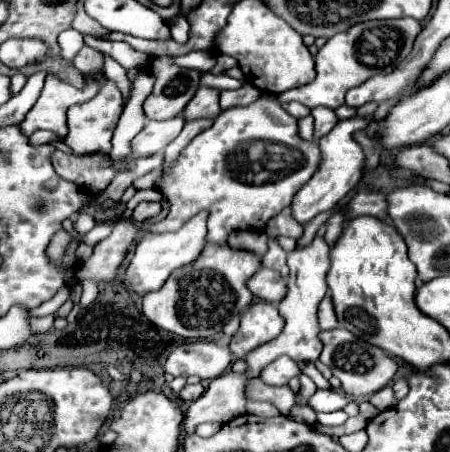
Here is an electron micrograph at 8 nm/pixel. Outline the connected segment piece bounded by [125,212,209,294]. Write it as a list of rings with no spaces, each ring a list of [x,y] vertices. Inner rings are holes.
[[[199,212],[185,222],[177,232],[145,232],[135,248],[135,256],[125,272],[125,286],[131,292],[147,294],[159,290],[173,270],[191,264],[207,246],[207,216],[209,212]]]

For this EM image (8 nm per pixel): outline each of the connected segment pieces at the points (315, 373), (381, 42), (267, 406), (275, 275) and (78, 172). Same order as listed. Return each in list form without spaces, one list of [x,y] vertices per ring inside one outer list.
[[[303,362],[303,364],[299,364],[299,368],[301,368],[301,372],[303,374],[307,374],[315,384],[317,384],[317,388],[323,388],[323,390],[327,390],[327,388],[331,388],[329,386],[329,382],[323,378],[323,374],[315,368],[315,364],[309,364],[309,362]]]
[[[401,18],[401,20],[361,22],[349,28],[347,32],[331,36],[325,42],[325,46],[319,48],[319,52],[315,54],[317,78],[303,88],[287,90],[283,94],[283,102],[297,100],[307,108],[327,106],[331,110],[337,110],[339,106],[345,104],[345,92],[349,92],[349,88],[361,86],[365,80],[369,80],[375,74],[389,74],[395,68],[395,64],[405,60],[419,32],[421,32],[421,24],[417,20]]]
[[[247,402],[247,412],[261,416],[261,418],[271,418],[279,416],[279,410],[271,402]]]
[[[261,268],[257,270],[251,278],[247,288],[253,292],[255,298],[265,300],[265,302],[279,302],[287,294],[287,284],[279,276],[279,272]]]
[[[55,150],[51,156],[51,164],[61,178],[71,180],[79,184],[83,190],[93,194],[101,194],[117,174],[109,162],[109,156],[101,154],[89,154],[77,158],[73,154]]]

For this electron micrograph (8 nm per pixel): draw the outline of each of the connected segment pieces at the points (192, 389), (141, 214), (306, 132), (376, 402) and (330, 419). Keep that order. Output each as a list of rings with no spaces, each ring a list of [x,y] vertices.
[[[187,384],[187,386],[179,392],[179,398],[181,398],[183,402],[193,402],[193,400],[197,400],[197,398],[201,396],[201,392],[203,392],[203,386],[201,386],[201,384]]]
[[[141,202],[135,210],[133,210],[133,220],[147,220],[147,218],[153,218],[157,216],[157,212],[161,212],[161,204],[159,202]]]
[[[313,116],[301,118],[299,120],[299,135],[310,142],[316,142],[314,138],[314,119]]]
[[[385,386],[383,390],[371,394],[371,396],[369,396],[369,402],[371,402],[375,408],[379,408],[379,410],[387,410],[387,408],[391,408],[391,406],[397,404],[397,400],[393,398],[391,386]]]
[[[341,410],[331,413],[317,412],[317,420],[319,420],[321,424],[325,424],[325,426],[339,426],[339,424],[343,424],[343,422],[347,420],[347,414],[341,412]]]

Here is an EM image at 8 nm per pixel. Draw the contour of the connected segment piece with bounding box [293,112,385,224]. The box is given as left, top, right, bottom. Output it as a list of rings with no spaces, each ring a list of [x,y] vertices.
[[[373,112],[369,116],[353,116],[349,120],[341,120],[341,122],[337,122],[337,126],[327,136],[323,136],[319,140],[319,148],[321,148],[319,168],[311,176],[311,180],[293,198],[293,218],[295,220],[305,224],[313,216],[317,216],[319,212],[331,210],[351,192],[351,188],[357,186],[357,182],[363,176],[367,156],[365,156],[365,150],[361,148],[361,144],[355,140],[355,134],[365,132],[371,124],[377,124],[385,118],[385,116],[377,116],[377,120],[373,120],[373,116],[377,116],[377,112]]]

